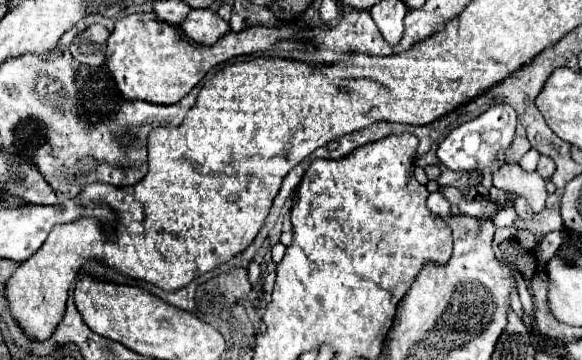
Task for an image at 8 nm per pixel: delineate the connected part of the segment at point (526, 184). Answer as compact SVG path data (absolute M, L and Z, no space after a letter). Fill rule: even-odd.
M502 165L498 171L492 173L492 181L495 187L500 187L500 181L508 181L508 191L524 195L530 199L534 213L540 213L546 205L546 183L538 173L526 173L520 169L520 165Z

